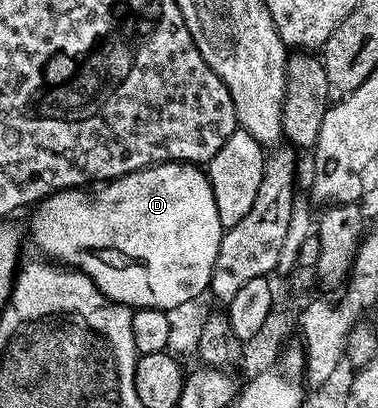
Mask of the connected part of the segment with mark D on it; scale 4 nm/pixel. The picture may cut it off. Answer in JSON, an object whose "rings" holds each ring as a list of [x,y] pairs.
{"rings":[[[171,162],[168,164],[152,164],[148,168],[141,168],[135,172],[129,172],[126,176],[118,176],[115,180],[105,181],[101,186],[93,190],[83,190],[82,188],[63,188],[61,192],[53,192],[44,200],[39,200],[34,212],[30,216],[30,228],[34,231],[34,240],[38,243],[38,248],[42,252],[47,252],[49,259],[54,262],[70,260],[69,267],[80,270],[88,277],[100,291],[106,293],[109,300],[115,300],[117,304],[125,303],[131,310],[141,308],[156,308],[169,310],[182,302],[182,300],[197,300],[200,294],[206,292],[212,270],[216,266],[215,252],[220,250],[222,233],[224,231],[220,222],[220,214],[214,212],[216,198],[212,194],[209,175],[199,165],[185,162]]]}

